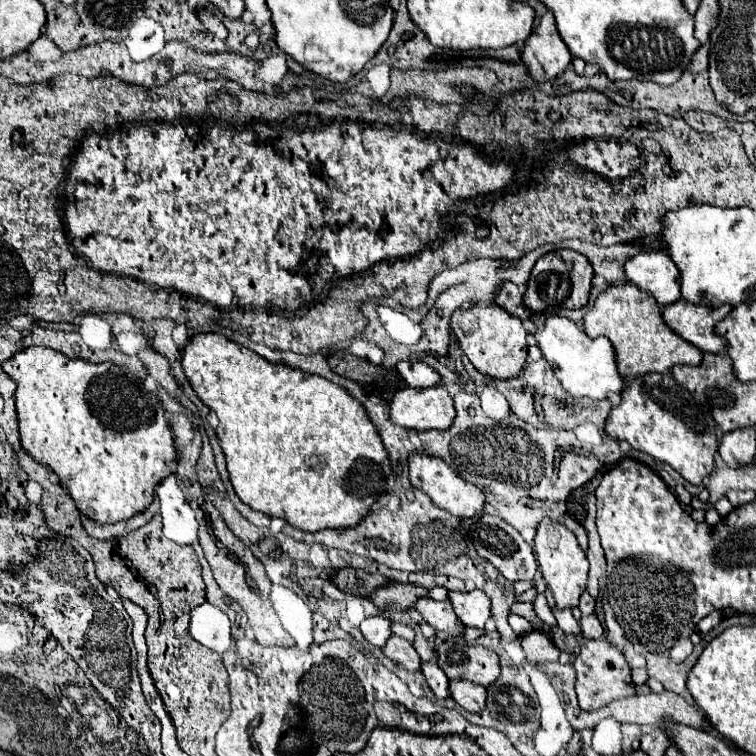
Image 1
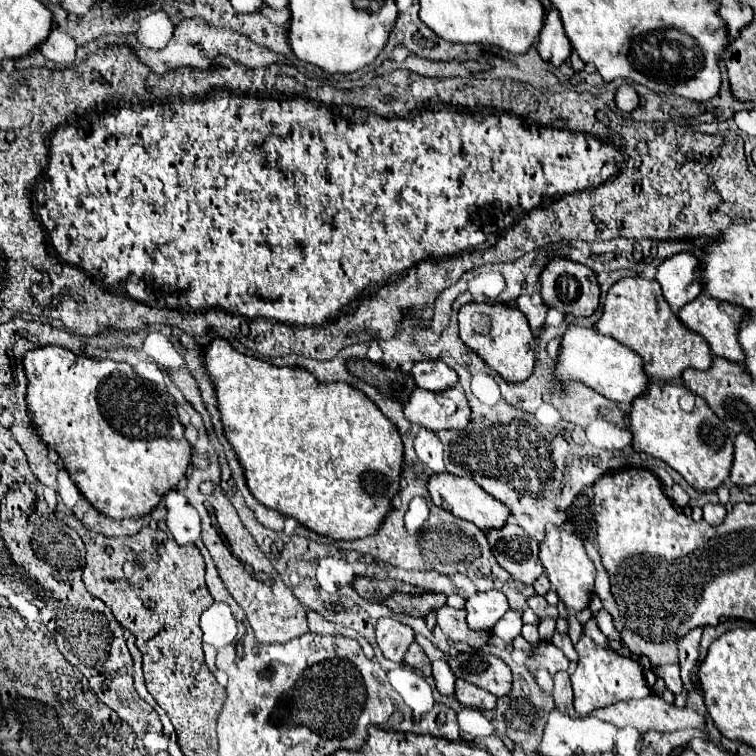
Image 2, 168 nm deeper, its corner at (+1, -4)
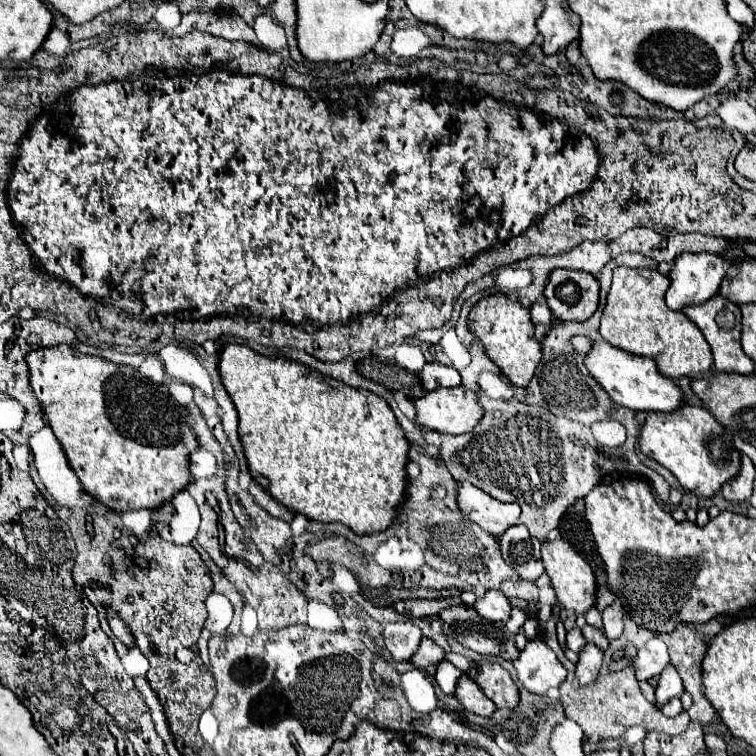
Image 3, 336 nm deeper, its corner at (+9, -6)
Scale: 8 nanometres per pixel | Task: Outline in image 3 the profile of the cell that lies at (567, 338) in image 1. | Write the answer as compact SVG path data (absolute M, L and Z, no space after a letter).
M601 336L593 340L591 350L583 356L583 362L589 374L593 376L593 380L609 394L609 398L617 406L625 406L625 408L641 410L641 412L671 412L671 410L677 410L679 404L683 402L681 390L673 384L671 378L665 378L659 374L651 358L635 356L621 348L615 348L609 342L605 342Z

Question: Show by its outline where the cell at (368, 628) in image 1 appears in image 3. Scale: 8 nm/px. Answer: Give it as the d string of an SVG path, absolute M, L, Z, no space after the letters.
M411 622L383 624L385 648L391 652L395 662L407 662L415 654L421 638L421 630Z

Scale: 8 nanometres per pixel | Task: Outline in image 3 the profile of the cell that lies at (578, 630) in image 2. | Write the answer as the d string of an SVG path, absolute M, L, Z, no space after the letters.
M577 626L567 632L567 646L569 646L573 652L579 652L579 650L585 646L585 638L583 638L583 634L581 634L581 630L579 630Z

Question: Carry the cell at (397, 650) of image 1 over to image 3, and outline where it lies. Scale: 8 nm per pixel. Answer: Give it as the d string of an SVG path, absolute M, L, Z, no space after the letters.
M423 638L417 652L411 658L411 664L423 672L427 672L429 676L433 676L433 670L437 668L437 662L443 660L443 650L429 638Z

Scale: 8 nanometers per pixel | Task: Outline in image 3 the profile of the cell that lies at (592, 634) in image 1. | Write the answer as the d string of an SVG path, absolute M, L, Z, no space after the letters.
M583 628L583 636L585 636L587 642L597 644L601 650L607 650L607 646L609 646L607 636L605 636L603 630L599 630L599 628Z

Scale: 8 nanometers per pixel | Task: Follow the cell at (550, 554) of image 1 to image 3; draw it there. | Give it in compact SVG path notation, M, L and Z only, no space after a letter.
M557 538L557 540L543 542L543 546L541 546L541 560L543 560L545 572L547 572L549 578L551 578L551 586L553 586L553 590L555 590L557 600L559 600L567 610L573 610L573 612L577 612L577 614L585 614L589 608L593 608L593 604L595 604L595 576L593 576L593 570L591 570L591 566L573 550L573 546L571 546L567 540Z

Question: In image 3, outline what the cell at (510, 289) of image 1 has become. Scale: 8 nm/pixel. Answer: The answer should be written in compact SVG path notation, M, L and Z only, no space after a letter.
M533 304L531 308L529 308L529 314L531 314L531 320L533 320L533 324L551 324L551 320L553 320L553 314L551 314L551 310L547 308L547 304Z

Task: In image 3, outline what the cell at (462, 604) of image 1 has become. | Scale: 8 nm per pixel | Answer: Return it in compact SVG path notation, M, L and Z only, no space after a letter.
M487 590L481 598L477 598L473 608L489 622L507 622L511 614L511 604L499 590Z

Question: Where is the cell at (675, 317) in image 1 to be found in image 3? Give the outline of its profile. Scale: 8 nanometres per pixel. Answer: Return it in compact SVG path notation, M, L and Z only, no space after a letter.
M713 296L705 304L695 304L695 306L685 306L681 310L705 336L705 340L711 346L713 360L715 360L715 370L719 372L739 372L739 374L751 374L753 372L753 360L745 356L741 350L741 310L737 304L729 302L723 296Z

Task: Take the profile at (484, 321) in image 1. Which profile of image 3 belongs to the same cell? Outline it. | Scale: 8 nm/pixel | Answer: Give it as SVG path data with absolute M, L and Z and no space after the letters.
M493 294L479 300L469 312L469 330L483 342L485 354L491 362L503 372L503 376L515 384L525 388L533 378L533 372L541 360L541 346L533 336L533 324L529 318L529 310L519 302L505 298L503 294Z

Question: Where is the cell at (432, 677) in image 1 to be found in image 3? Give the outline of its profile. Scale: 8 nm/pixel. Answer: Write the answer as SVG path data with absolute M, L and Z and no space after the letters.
M439 662L437 664L437 672L435 672L435 680L441 688L441 692L445 694L453 694L455 692L455 684L457 684L457 678L461 676L461 670L455 668L451 662Z

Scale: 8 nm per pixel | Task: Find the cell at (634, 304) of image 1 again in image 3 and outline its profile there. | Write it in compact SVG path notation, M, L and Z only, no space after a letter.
M617 268L613 272L613 284L607 294L607 304L601 316L599 334L613 346L633 352L637 356L649 356L657 362L657 368L667 378L697 376L713 368L709 344L701 338L701 332L681 312L673 312L665 306L665 290L669 278L657 270L631 270Z

